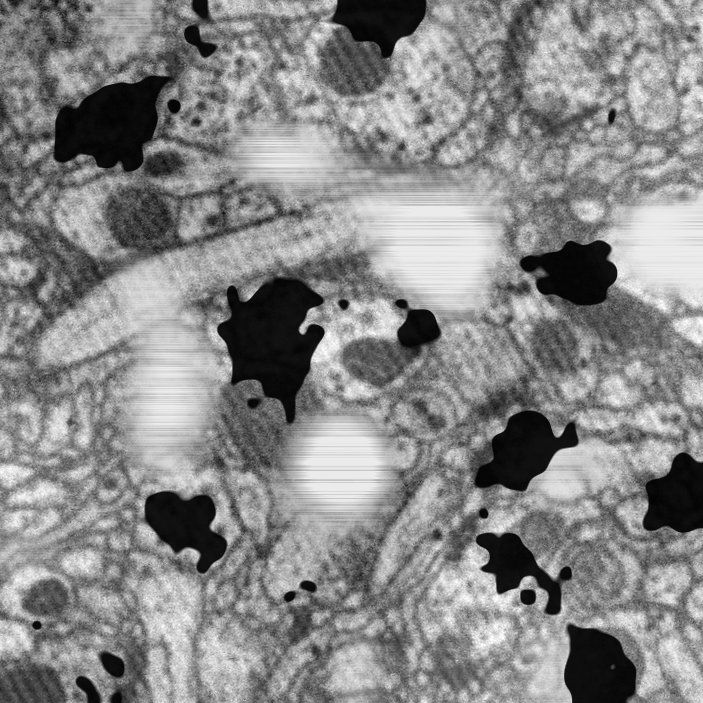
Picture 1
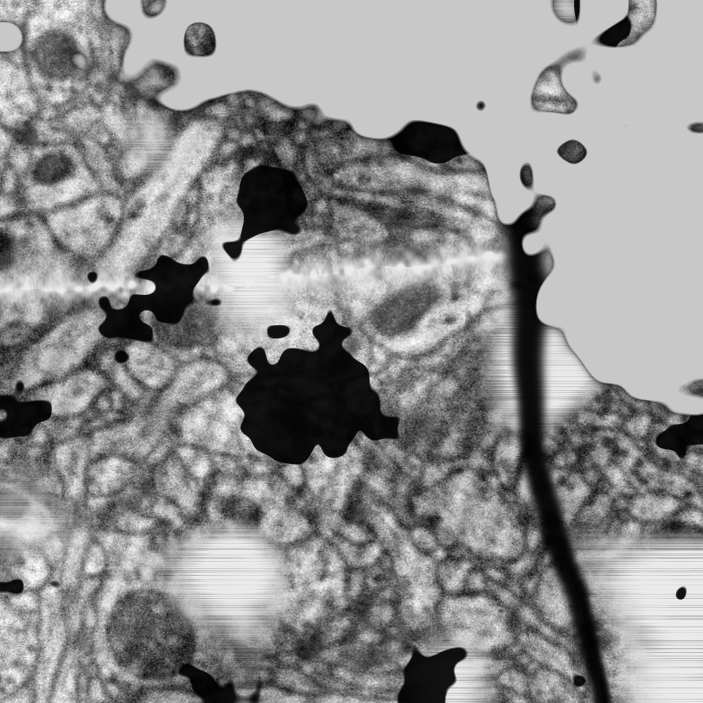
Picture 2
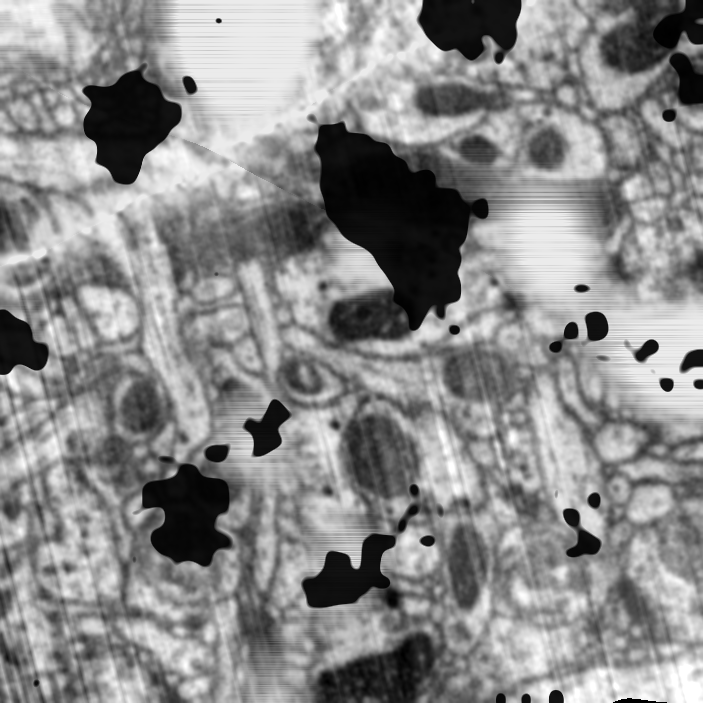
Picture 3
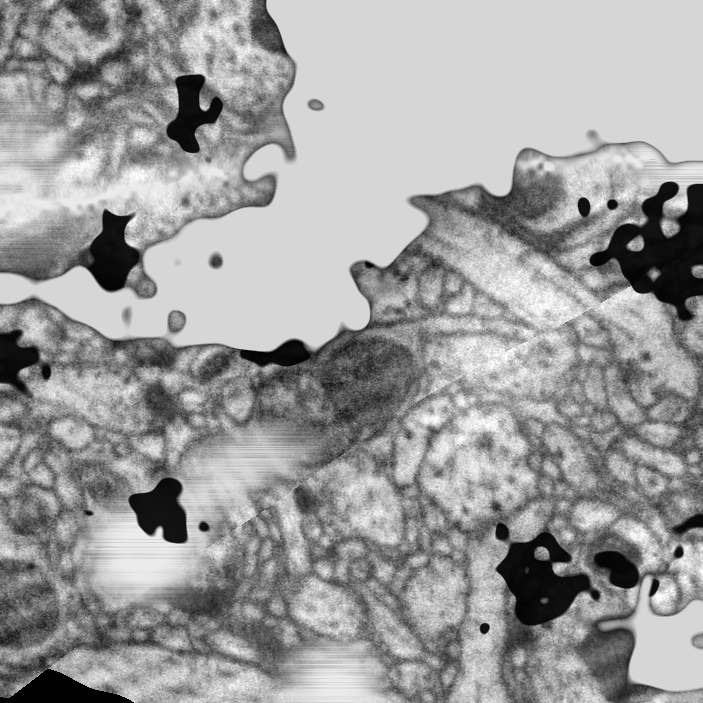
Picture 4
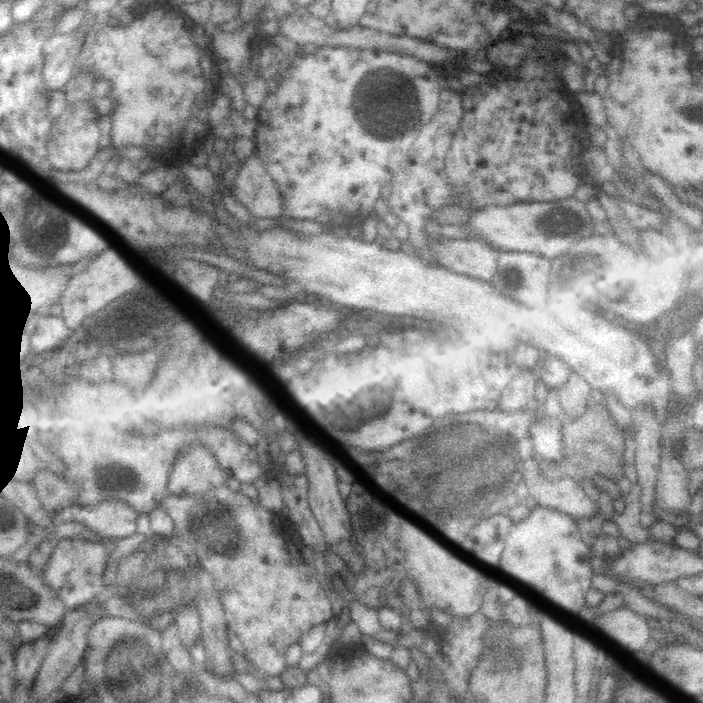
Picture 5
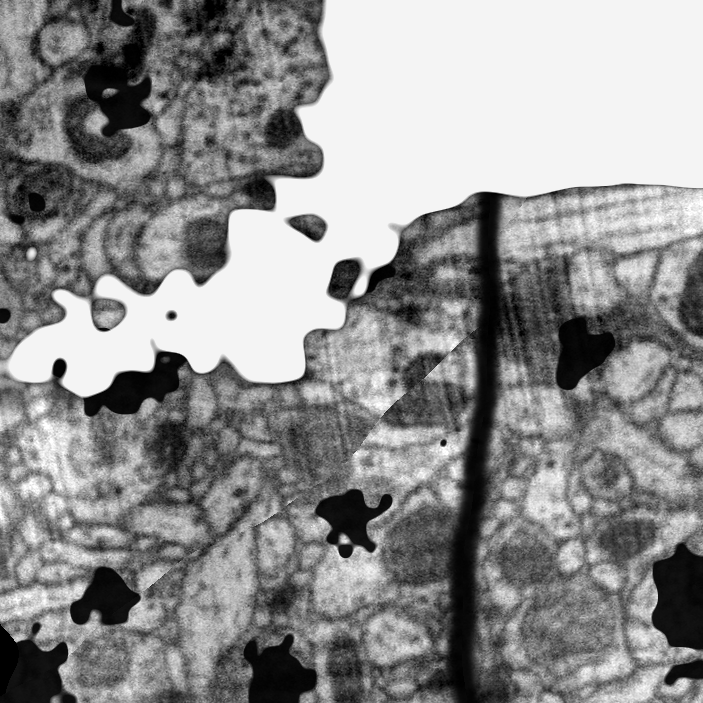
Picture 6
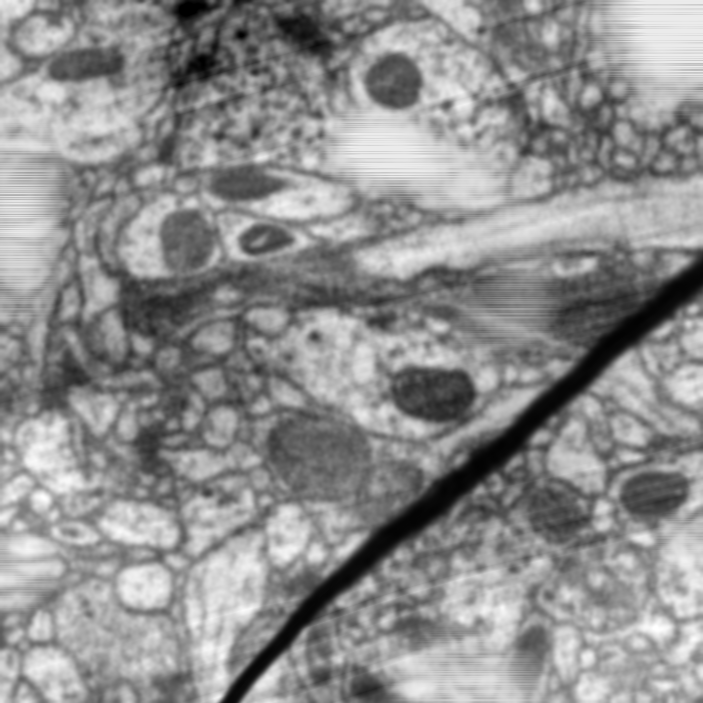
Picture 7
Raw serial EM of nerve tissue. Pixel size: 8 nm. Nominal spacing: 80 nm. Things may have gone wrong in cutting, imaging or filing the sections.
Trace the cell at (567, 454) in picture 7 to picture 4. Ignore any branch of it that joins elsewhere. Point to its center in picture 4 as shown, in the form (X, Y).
(76, 435)

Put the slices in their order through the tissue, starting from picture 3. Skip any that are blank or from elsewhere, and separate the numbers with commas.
3, 6, 7, 5, 1, 4, 2

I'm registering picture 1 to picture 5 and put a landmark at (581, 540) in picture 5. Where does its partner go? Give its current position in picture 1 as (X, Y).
(145, 473)

